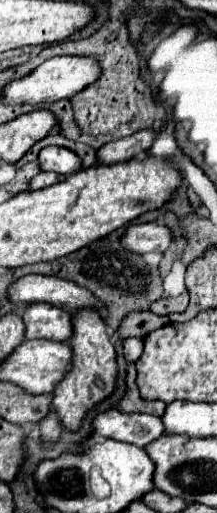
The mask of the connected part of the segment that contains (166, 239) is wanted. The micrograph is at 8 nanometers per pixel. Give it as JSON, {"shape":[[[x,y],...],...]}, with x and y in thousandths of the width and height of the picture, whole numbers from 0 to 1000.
{"shape":[[[728,431],[599,439],[562,462],[562,478],[618,493],[691,493],[691,489],[765,489],[802,470],[793,450]]]}

